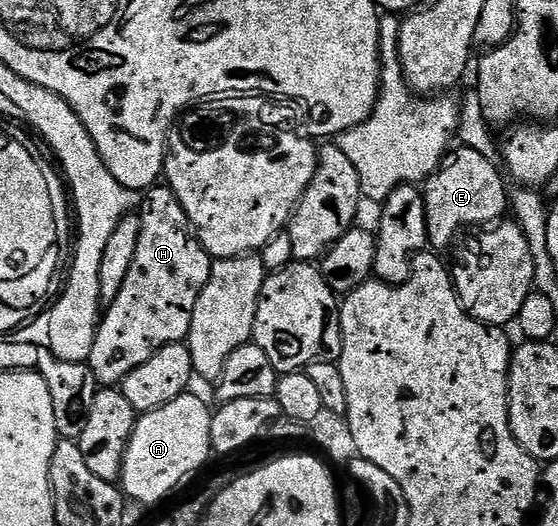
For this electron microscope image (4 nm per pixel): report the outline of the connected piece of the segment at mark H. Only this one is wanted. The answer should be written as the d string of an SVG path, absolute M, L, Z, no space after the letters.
M156 184L142 195L137 206L141 232L129 276L115 299L102 311L93 348L86 363L103 388L118 387L149 356L178 342L186 343L193 308L209 280L212 257L193 236L181 200L166 184Z

